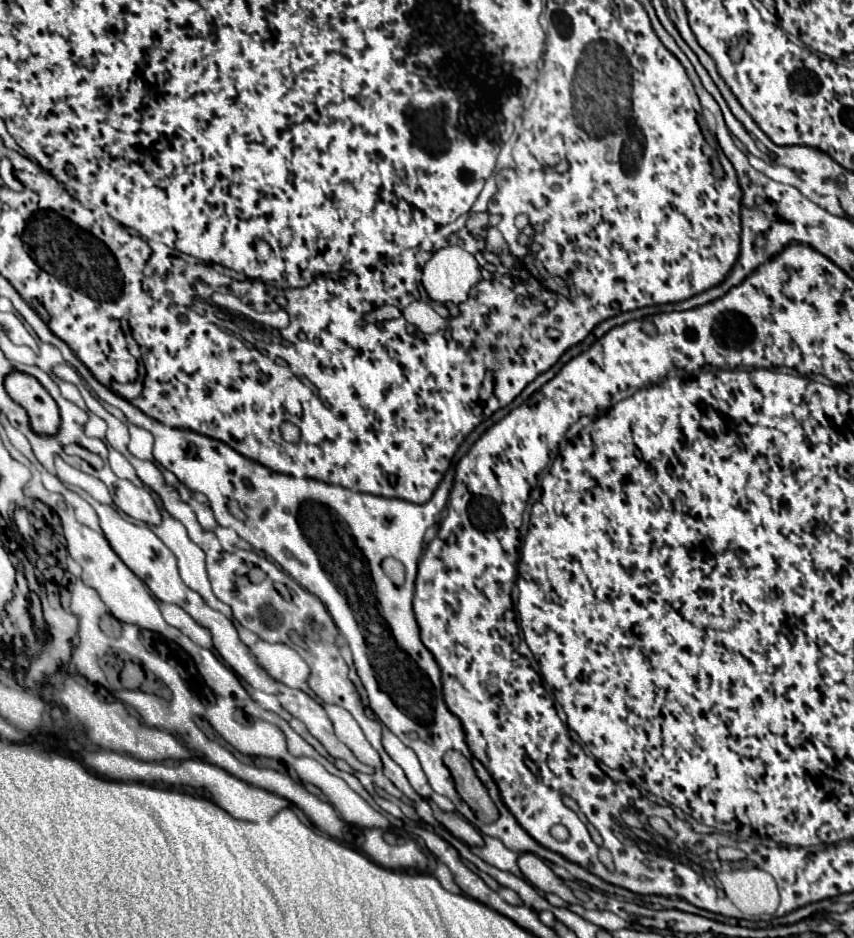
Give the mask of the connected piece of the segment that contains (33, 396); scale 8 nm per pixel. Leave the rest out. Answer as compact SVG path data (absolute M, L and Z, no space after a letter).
M15 370L7 374L5 390L17 404L27 410L31 428L37 434L55 434L59 430L59 408L51 394L39 386L37 378Z

